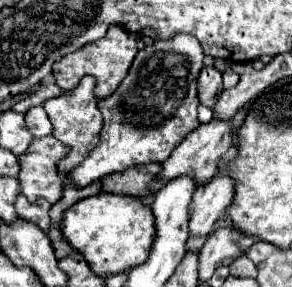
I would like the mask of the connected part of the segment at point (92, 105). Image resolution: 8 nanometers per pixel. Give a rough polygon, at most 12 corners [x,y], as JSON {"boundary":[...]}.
{"boundary":[[94,76],[44,104],[72,172],[100,142]]}

